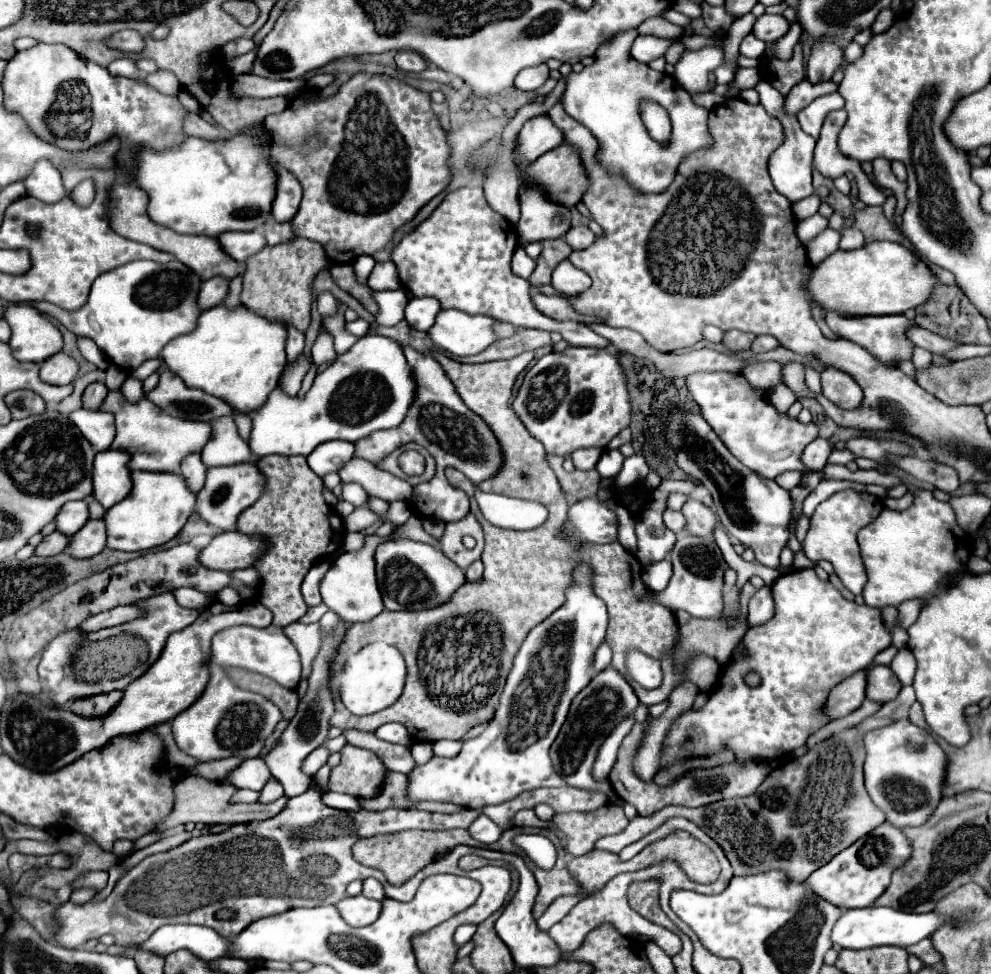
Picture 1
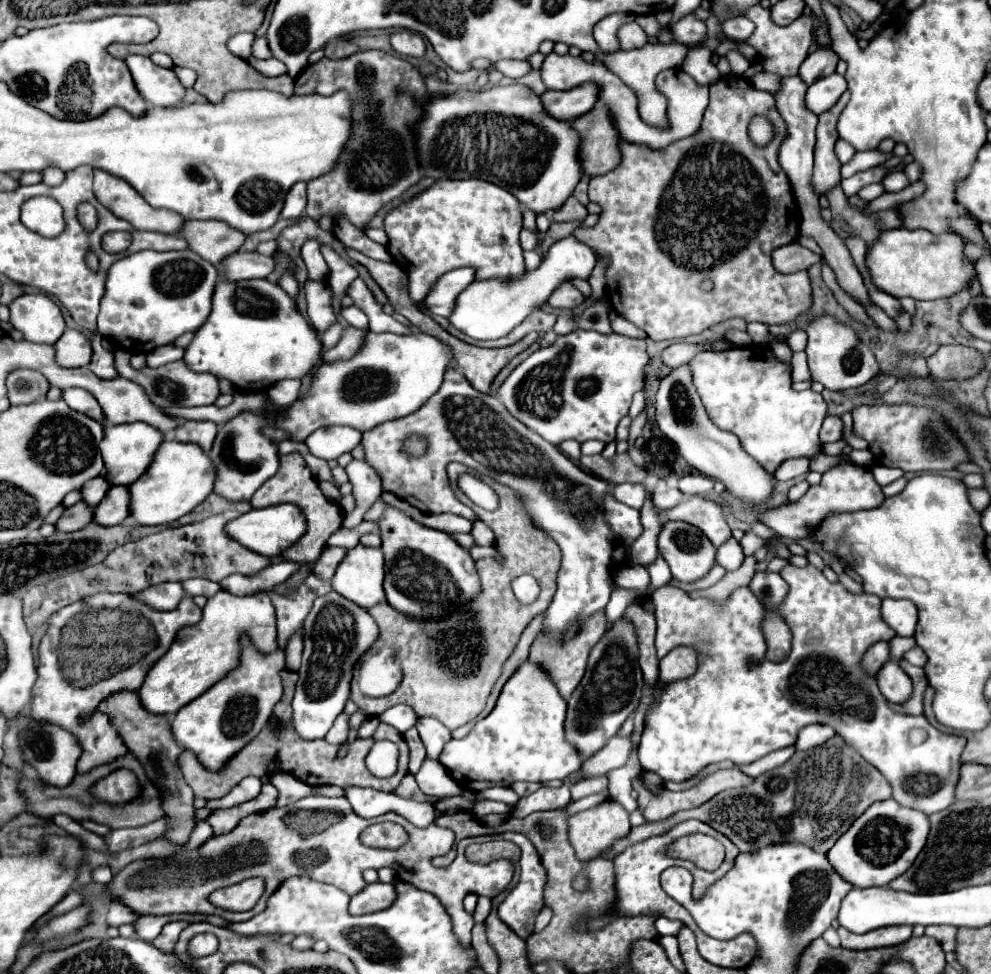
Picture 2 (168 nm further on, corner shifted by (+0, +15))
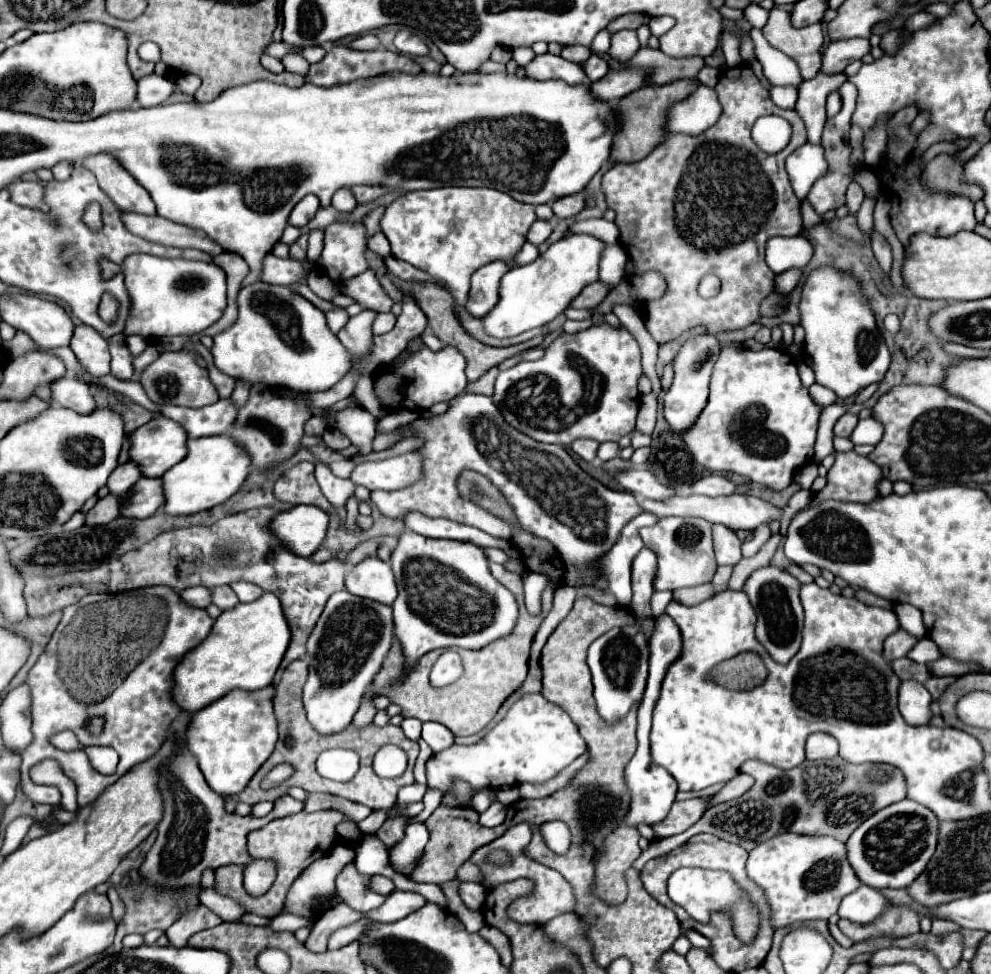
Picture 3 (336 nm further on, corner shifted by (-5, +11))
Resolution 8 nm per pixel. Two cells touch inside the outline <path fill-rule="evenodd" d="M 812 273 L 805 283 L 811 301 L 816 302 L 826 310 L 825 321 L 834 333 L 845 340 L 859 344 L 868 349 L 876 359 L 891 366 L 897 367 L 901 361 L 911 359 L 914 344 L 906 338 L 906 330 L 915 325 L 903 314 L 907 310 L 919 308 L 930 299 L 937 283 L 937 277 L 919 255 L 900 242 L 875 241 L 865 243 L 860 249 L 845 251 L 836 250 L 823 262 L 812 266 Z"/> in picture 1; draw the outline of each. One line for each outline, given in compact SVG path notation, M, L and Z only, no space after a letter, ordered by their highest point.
M901 241L869 242L851 251L838 249L811 269L804 286L811 301L823 310L838 310L852 316L904 314L907 310L923 306L937 283L937 277L927 261Z
M829 309L826 313L825 321L827 326L838 337L851 340L852 343L863 346L876 359L879 359L880 362L897 367L901 361L911 359L912 348L915 348L915 346L906 338L906 330L910 326L915 325L916 321L908 320L903 314L852 316L850 314L839 313L838 310Z

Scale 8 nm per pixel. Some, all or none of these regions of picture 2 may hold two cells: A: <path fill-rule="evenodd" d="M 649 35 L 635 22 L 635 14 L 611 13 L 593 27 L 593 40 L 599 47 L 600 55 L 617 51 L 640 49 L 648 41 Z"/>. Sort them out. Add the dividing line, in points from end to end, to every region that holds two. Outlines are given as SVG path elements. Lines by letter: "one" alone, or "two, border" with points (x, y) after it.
A: two, border (634, 22), (626, 22), (617, 31), (616, 38), (621, 48)

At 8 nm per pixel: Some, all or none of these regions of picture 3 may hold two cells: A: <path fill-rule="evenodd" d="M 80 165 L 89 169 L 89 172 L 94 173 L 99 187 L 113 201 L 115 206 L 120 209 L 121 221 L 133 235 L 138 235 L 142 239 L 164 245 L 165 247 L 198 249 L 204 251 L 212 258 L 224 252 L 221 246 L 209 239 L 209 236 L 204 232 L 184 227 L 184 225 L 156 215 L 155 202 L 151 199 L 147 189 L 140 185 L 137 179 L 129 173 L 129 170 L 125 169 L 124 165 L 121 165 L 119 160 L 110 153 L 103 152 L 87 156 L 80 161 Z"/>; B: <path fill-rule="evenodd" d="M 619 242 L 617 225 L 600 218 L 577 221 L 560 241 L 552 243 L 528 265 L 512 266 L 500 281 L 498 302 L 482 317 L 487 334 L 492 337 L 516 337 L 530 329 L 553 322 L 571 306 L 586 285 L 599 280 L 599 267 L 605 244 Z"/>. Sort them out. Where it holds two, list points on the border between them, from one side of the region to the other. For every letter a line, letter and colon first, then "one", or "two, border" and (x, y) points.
A: two, border (120, 212), (124, 210), (142, 214), (155, 214)
B: two, border (568, 234), (593, 234), (605, 243)

